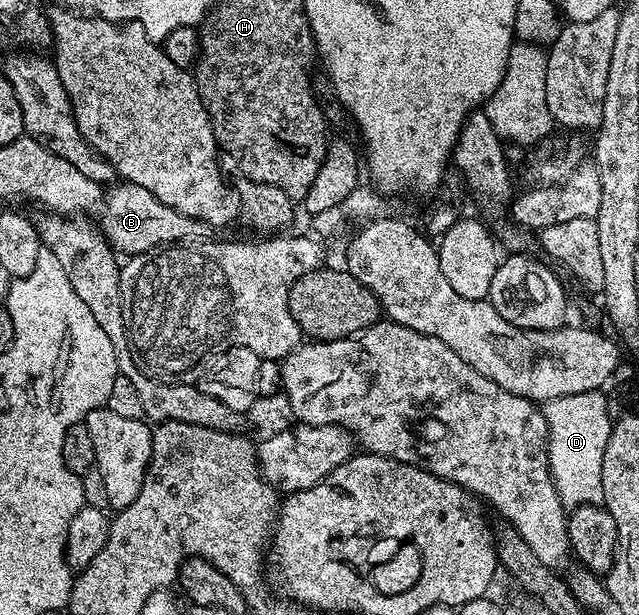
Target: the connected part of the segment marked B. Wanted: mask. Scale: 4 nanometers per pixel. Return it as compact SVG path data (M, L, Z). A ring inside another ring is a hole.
M124 181L114 182L104 192L100 211L100 234L114 252L125 257L154 251L156 247L172 247L174 243L201 241L211 231L206 223L187 217L187 213L179 213L179 209L171 209L171 205L163 205L163 201L147 193L147 189Z

